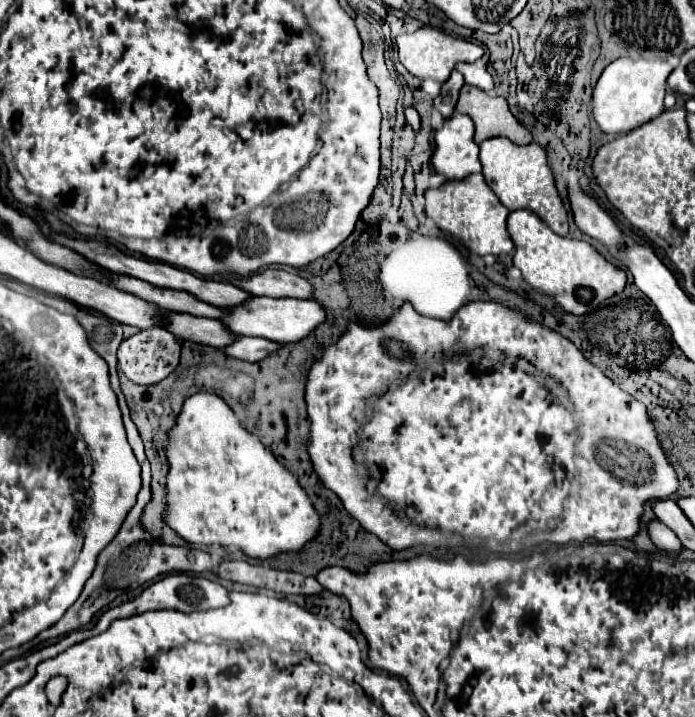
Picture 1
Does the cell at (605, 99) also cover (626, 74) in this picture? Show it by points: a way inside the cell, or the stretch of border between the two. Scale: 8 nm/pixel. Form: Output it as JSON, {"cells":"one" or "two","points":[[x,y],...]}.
{"cells":"one","points":[[615,83]]}

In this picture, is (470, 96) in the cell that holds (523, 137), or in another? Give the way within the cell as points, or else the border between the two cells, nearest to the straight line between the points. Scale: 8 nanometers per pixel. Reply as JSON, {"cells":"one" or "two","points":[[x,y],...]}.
{"cells":"one","points":[[494,120]]}

